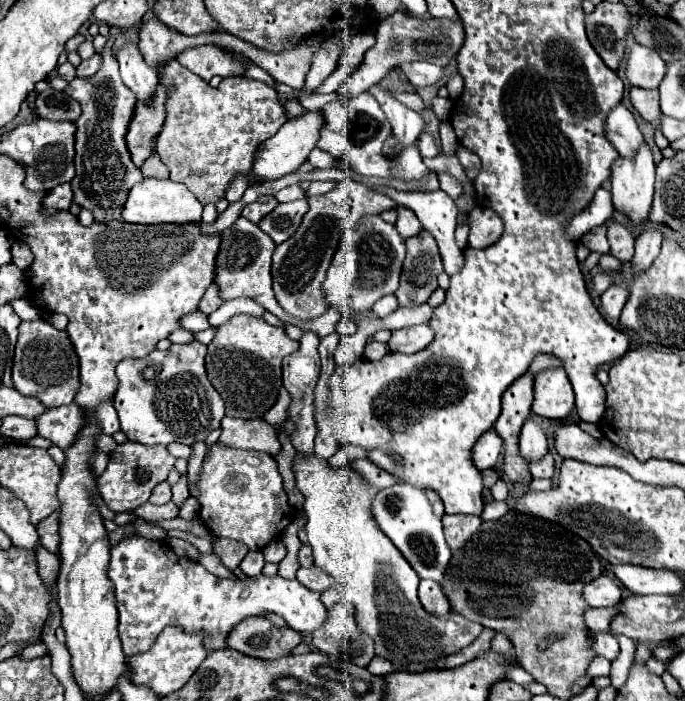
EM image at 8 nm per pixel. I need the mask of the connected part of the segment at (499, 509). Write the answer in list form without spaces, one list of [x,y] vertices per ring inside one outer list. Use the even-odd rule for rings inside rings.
[[[492,500],[484,506],[484,512],[482,512],[482,520],[498,520],[500,516],[504,516],[508,512],[508,504],[506,502],[498,502],[498,500]]]

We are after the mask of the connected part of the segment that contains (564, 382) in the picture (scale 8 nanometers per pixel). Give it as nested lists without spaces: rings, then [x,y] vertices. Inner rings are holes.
[[[550,368],[534,378],[534,414],[550,420],[564,420],[572,408],[574,390],[564,368]]]

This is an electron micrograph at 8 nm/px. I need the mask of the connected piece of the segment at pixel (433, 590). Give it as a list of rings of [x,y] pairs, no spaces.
[[[422,580],[422,582],[420,582],[418,596],[420,596],[422,606],[424,606],[430,614],[444,616],[444,614],[450,612],[450,602],[448,602],[448,598],[446,598],[446,594],[442,592],[442,588],[440,588],[438,582],[434,582],[434,580]]]

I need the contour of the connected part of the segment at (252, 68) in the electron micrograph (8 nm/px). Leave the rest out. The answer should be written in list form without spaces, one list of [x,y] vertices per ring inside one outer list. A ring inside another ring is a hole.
[[[248,60],[246,62],[248,64],[248,70],[246,70],[246,78],[252,78],[252,80],[262,80],[262,82],[266,82],[268,86],[274,86],[274,82],[272,82],[272,76],[266,72],[266,70],[262,70],[262,68],[258,68],[252,60]]]

